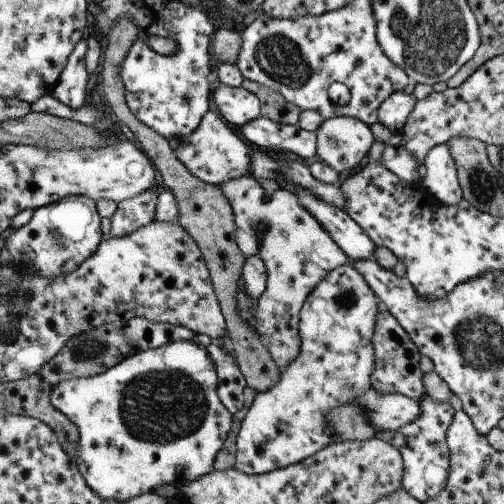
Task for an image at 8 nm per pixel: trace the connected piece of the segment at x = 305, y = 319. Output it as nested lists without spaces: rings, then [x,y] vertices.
[[[344,264],[338,266],[338,268],[333,269],[331,272],[328,272],[328,275],[310,292],[308,299],[304,302],[304,306],[299,313],[299,334],[300,334],[300,354],[296,356],[295,360],[292,360],[290,364],[281,370],[280,382],[274,384],[272,388],[263,392],[257,392],[252,406],[248,410],[248,414],[242,422],[241,430],[239,431],[237,442],[236,442],[236,462],[234,462],[234,470],[240,470],[248,475],[262,475],[277,469],[287,468],[288,466],[300,463],[301,461],[306,460],[320,452],[320,450],[326,448],[334,438],[337,438],[334,430],[328,425],[328,412],[335,411],[336,408],[340,406],[346,406],[348,403],[356,403],[358,398],[371,388],[371,378],[372,372],[376,366],[376,354],[374,353],[374,332],[376,328],[376,318],[380,314],[380,311],[383,309],[381,301],[378,299],[378,296],[372,292],[372,288],[368,286],[368,282],[364,280],[364,276],[352,266],[352,264]]]

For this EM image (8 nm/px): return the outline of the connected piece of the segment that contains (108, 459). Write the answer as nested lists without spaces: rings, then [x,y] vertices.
[[[194,340],[175,341],[164,344],[155,350],[135,350],[132,355],[116,364],[113,368],[106,369],[104,373],[97,376],[84,376],[84,378],[69,377],[67,380],[58,382],[56,386],[50,388],[50,402],[56,410],[62,412],[78,428],[78,448],[76,456],[71,459],[76,462],[84,482],[88,488],[100,496],[102,500],[116,500],[116,502],[126,502],[136,498],[146,492],[154,491],[156,488],[172,484],[185,484],[208,475],[208,472],[214,471],[214,462],[220,448],[224,447],[224,440],[228,437],[228,432],[232,428],[232,415],[220,402],[217,394],[219,379],[214,362],[206,350],[206,347],[200,346]]]

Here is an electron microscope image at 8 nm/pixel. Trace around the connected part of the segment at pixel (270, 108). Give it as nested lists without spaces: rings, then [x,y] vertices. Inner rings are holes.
[[[245,79],[242,87],[252,92],[260,102],[261,116],[282,125],[297,125],[301,110],[288,103],[278,92]]]

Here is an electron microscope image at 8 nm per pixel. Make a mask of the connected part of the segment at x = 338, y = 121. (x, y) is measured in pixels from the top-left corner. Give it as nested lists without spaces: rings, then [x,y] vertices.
[[[350,116],[325,119],[315,133],[317,134],[317,155],[339,175],[344,175],[341,172],[345,170],[351,174],[361,168],[375,140],[368,125]]]

